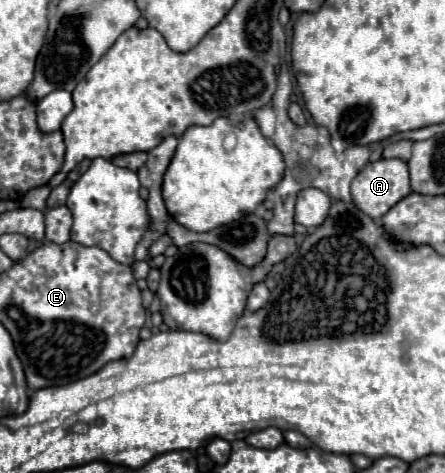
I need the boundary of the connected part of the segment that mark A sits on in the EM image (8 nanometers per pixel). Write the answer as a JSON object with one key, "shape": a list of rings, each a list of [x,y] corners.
{"shape":[[[397,158],[367,164],[351,182],[355,206],[373,220],[379,220],[409,194],[409,170],[407,164]]]}

